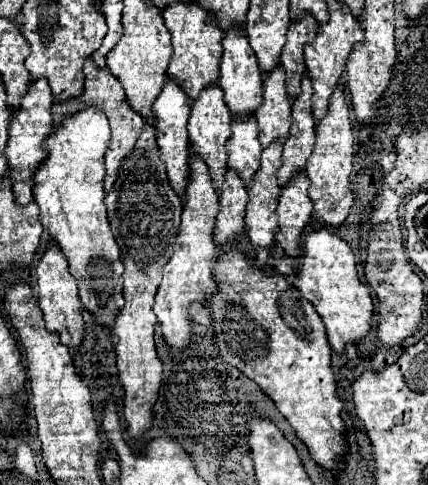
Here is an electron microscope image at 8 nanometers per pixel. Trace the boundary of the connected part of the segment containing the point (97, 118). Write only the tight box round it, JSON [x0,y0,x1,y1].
[33,107,125,329]

